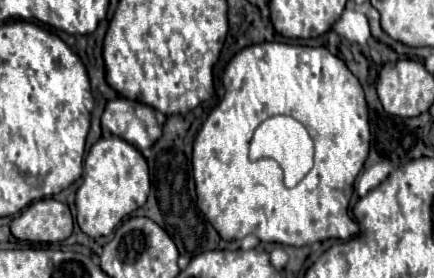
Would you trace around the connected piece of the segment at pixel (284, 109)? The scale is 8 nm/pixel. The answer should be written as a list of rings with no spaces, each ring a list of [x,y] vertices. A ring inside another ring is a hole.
[[[262,42],[240,50],[226,66],[224,98],[210,112],[200,132],[194,138],[192,172],[196,182],[198,208],[216,228],[224,240],[240,240],[254,234],[262,242],[276,242],[286,246],[306,246],[328,238],[348,240],[358,232],[358,224],[348,216],[348,204],[354,192],[354,180],[360,174],[370,148],[370,122],[368,104],[358,78],[348,70],[344,60],[332,56],[328,48],[290,46],[282,42]],[[286,114],[296,118],[314,140],[316,160],[314,168],[294,188],[286,188],[282,182],[282,170],[278,164],[252,162],[248,158],[248,146],[254,130],[270,116]]]

